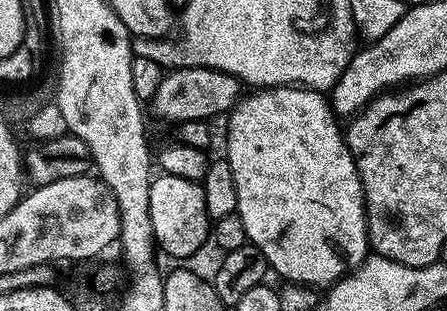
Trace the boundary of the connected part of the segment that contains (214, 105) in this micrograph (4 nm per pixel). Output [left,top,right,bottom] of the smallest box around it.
[151,66,243,122]

